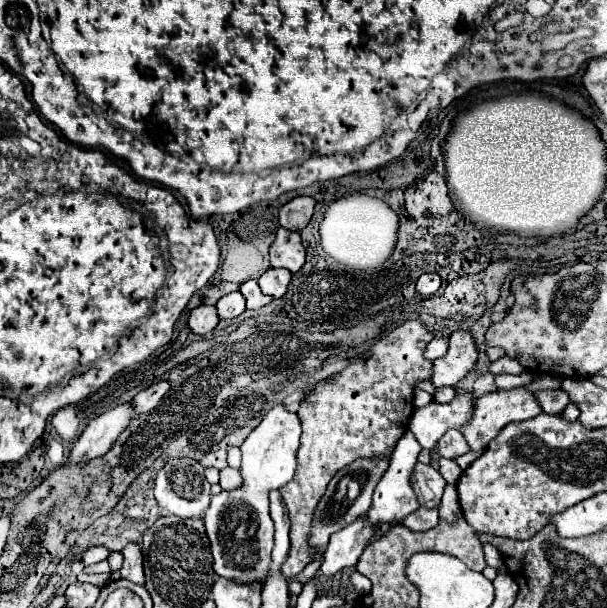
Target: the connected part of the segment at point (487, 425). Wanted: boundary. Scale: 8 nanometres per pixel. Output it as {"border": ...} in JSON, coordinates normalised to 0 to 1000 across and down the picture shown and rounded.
{"border":[[[847,638],[847,641],[817,641],[807,645],[801,651],[784,655],[781,661],[781,688],[774,691],[774,701],[768,701],[768,707],[761,707],[768,727],[774,730],[778,740],[794,740],[804,734],[804,727],[840,694],[857,694],[857,691],[870,691],[880,688],[893,678],[883,648],[867,641],[867,638]]]}

